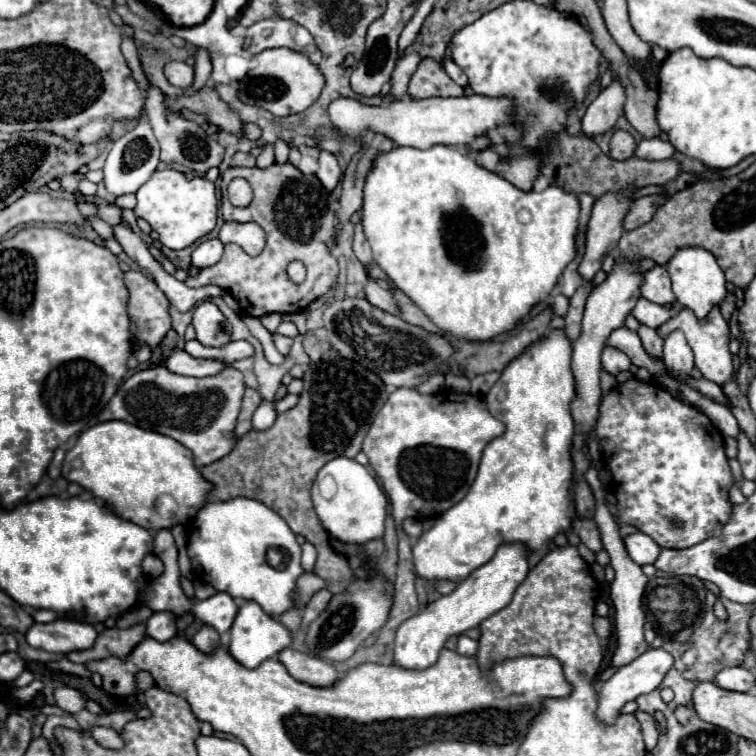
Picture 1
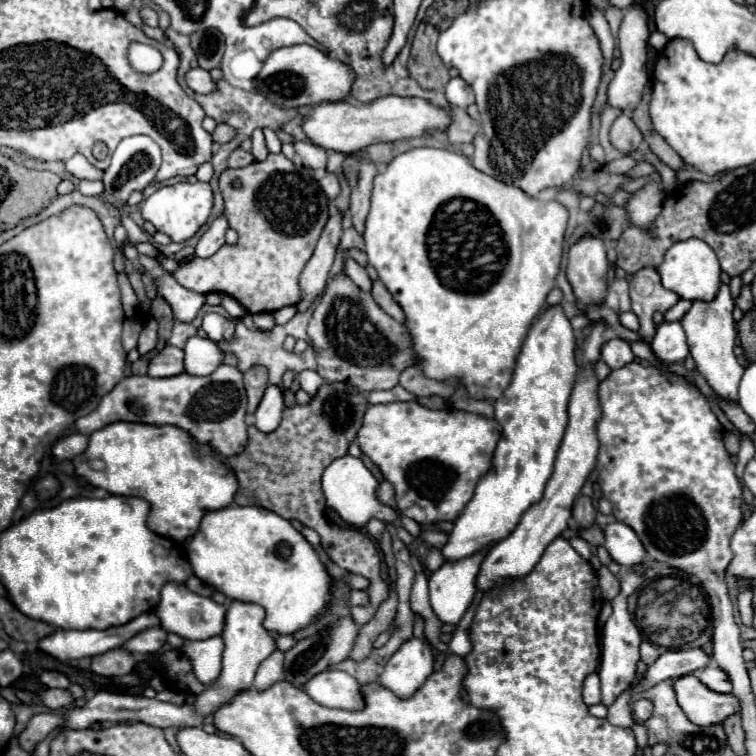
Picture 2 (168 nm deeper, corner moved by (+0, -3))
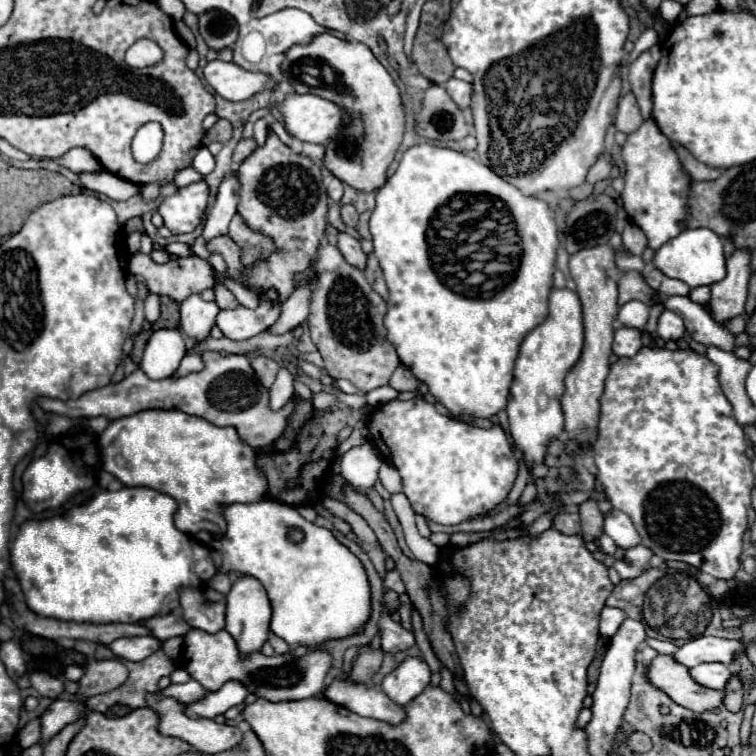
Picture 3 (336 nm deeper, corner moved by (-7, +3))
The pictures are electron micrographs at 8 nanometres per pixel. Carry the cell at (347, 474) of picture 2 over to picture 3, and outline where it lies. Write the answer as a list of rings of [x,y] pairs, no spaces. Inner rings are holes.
[[[365,442],[341,456],[341,478],[345,484],[355,488],[355,492],[367,494],[367,490],[373,488],[377,482],[381,464],[381,456],[369,442]]]

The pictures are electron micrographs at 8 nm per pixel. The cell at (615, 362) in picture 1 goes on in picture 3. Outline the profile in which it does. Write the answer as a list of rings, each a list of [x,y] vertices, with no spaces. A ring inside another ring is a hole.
[[[619,328],[613,340],[613,352],[619,358],[631,358],[641,348],[641,332],[635,328]]]

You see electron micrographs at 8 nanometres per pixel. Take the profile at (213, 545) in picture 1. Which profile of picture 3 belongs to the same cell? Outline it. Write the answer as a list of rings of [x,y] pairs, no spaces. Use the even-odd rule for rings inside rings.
[[[267,498],[249,504],[225,506],[223,516],[227,522],[227,532],[223,538],[217,538],[209,544],[215,568],[225,574],[255,576],[263,584],[273,606],[273,634],[283,638],[289,646],[319,646],[333,638],[351,636],[363,628],[371,614],[371,590],[367,574],[349,548],[335,540],[331,530],[307,522],[297,512],[297,508]]]

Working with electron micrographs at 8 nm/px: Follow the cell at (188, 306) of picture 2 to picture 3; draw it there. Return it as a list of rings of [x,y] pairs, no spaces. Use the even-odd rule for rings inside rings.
[[[191,294],[181,302],[181,328],[187,336],[201,342],[209,336],[209,330],[215,326],[215,316],[219,314],[215,302],[205,302],[199,294]]]

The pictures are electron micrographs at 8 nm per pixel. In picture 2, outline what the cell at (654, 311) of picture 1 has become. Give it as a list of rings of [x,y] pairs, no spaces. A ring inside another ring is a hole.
[[[678,300],[678,304],[676,304],[676,306],[672,306],[672,308],[664,314],[664,320],[668,320],[668,322],[680,320],[680,318],[690,310],[690,306],[692,306],[692,302],[690,302],[690,300]]]

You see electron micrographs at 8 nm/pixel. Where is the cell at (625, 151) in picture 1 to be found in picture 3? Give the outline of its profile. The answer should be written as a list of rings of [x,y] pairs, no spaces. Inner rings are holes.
[[[633,94],[623,96],[619,100],[619,108],[617,108],[617,114],[615,114],[615,126],[617,126],[617,130],[621,130],[625,134],[631,134],[641,124],[643,124],[643,118],[641,118],[641,112],[639,112],[635,96]]]

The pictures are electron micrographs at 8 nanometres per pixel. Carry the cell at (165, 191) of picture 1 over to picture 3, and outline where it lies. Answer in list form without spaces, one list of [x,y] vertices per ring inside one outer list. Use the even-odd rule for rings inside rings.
[[[199,180],[163,198],[157,212],[163,216],[165,226],[173,234],[185,234],[185,232],[193,232],[201,224],[201,218],[207,208],[207,200],[209,200],[207,182]]]

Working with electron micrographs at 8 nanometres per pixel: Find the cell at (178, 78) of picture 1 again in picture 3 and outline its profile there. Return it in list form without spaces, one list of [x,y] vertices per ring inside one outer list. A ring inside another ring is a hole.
[[[223,60],[209,62],[203,68],[203,74],[207,84],[225,100],[231,100],[231,102],[247,100],[253,94],[275,86],[275,80],[271,76],[253,74],[233,62],[223,62]]]

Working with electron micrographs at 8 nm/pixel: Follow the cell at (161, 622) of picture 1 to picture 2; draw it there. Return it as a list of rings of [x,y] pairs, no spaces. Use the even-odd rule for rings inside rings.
[[[150,628],[150,630],[144,630],[144,632],[132,636],[130,640],[126,640],[122,644],[122,648],[130,654],[154,654],[164,646],[164,642],[166,642],[166,630]]]

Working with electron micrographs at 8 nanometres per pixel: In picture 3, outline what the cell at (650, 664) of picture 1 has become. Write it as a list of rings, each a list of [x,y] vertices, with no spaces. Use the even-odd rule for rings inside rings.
[[[701,636],[687,640],[683,646],[677,648],[673,654],[675,660],[681,664],[693,668],[695,664],[705,664],[705,662],[723,662],[731,664],[731,658],[735,652],[745,650],[747,646],[737,642],[737,640],[725,640],[725,638],[715,638],[715,636]]]

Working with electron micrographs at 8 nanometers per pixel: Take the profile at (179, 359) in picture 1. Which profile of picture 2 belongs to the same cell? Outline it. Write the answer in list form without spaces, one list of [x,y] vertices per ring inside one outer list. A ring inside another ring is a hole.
[[[166,346],[160,350],[148,364],[148,376],[152,378],[170,378],[184,372],[184,352],[176,346]]]

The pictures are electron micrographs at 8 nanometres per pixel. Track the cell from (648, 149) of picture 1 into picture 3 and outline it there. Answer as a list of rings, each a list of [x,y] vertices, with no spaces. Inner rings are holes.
[[[599,158],[593,166],[591,166],[591,170],[589,170],[589,174],[587,174],[587,182],[599,182],[599,180],[605,180],[607,176],[609,176],[609,172],[611,172],[611,168],[613,168],[613,164],[607,160],[607,158]]]

